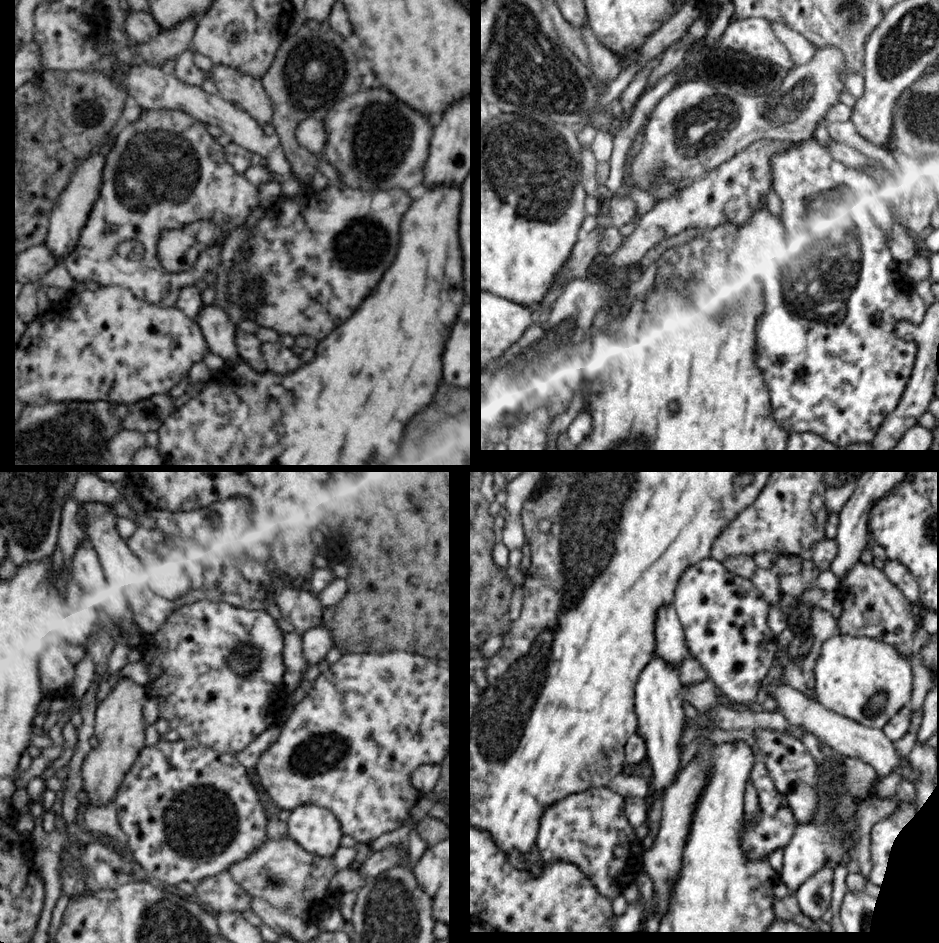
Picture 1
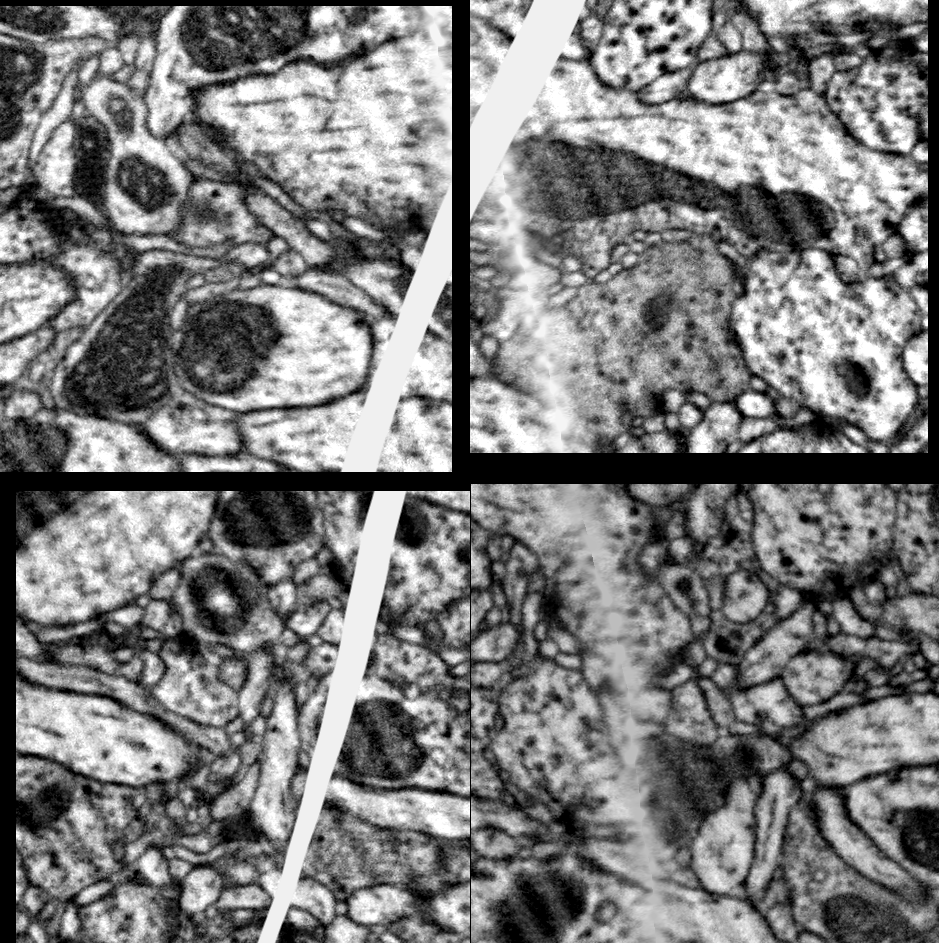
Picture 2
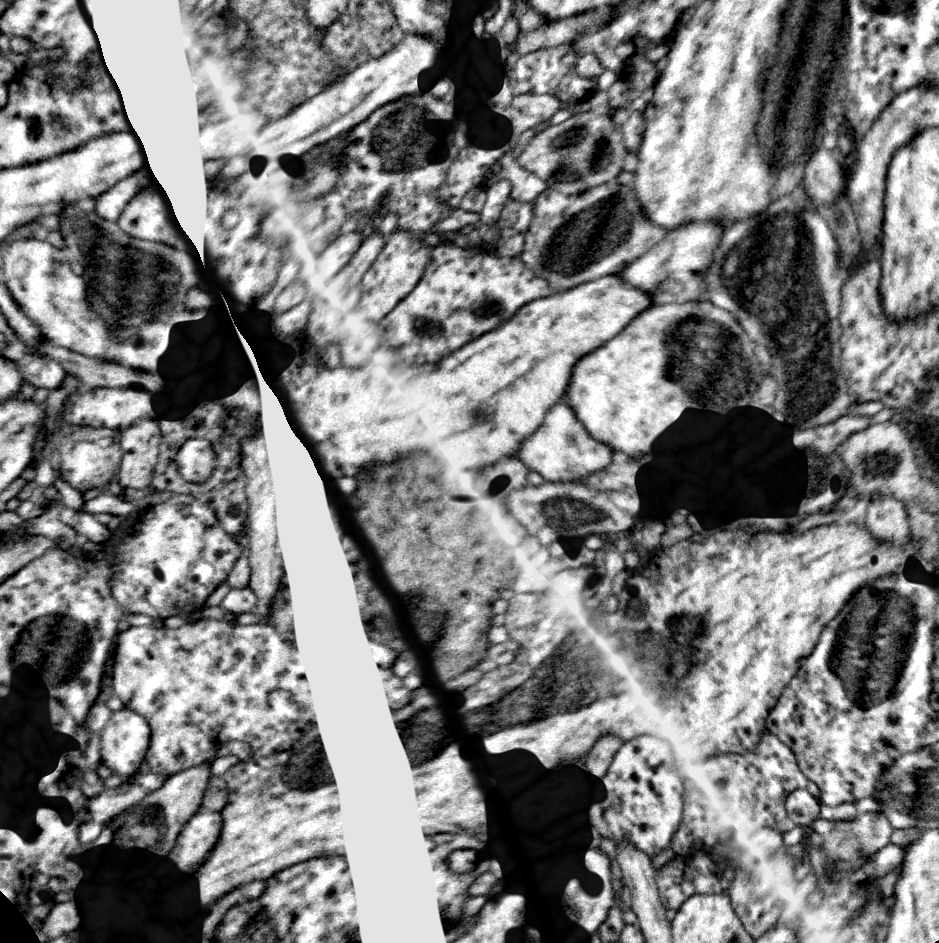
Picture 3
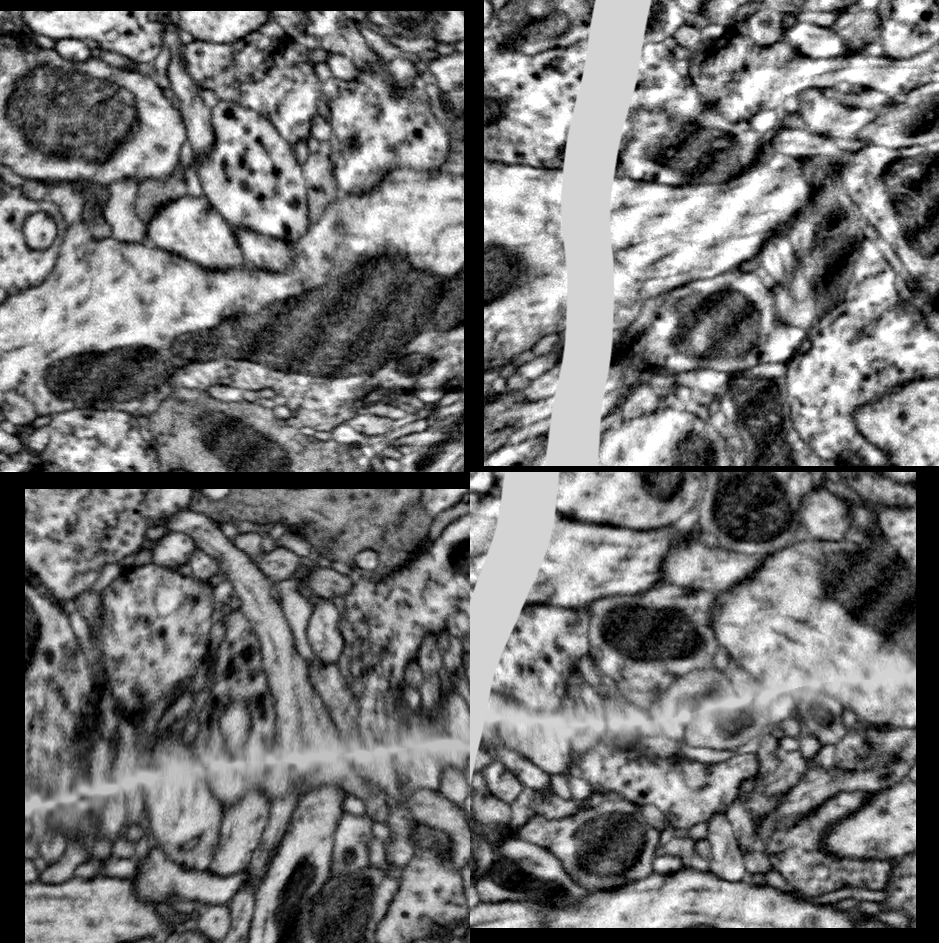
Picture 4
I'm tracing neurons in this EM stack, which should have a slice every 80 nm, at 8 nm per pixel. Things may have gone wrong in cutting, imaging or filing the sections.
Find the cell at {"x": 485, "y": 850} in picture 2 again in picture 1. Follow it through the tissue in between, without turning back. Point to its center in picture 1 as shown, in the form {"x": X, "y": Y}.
{"x": 31, "y": 264}

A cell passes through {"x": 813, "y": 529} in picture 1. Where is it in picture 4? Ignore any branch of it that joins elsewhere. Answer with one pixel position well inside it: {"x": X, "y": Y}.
{"x": 371, "y": 125}

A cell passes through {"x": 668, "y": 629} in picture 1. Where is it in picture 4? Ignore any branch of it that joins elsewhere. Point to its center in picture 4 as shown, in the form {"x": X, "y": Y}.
{"x": 264, "y": 253}

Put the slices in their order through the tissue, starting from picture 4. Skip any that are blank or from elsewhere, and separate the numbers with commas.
4, 3, 2, 1

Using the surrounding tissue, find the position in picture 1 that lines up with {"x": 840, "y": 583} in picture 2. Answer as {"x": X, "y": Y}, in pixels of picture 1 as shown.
{"x": 159, "y": 673}

